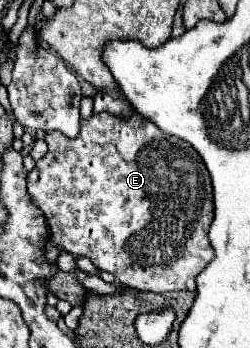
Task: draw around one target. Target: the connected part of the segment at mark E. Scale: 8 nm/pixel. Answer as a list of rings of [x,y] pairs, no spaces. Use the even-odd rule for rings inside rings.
[[[95,113],[89,119],[81,119],[81,131],[75,139],[63,137],[59,131],[49,131],[45,135],[45,143],[49,145],[49,151],[45,153],[43,159],[35,163],[33,171],[27,175],[27,191],[33,197],[33,203],[45,213],[55,245],[69,251],[73,257],[81,257],[81,255],[89,257],[97,269],[113,273],[117,283],[137,291],[151,291],[151,293],[167,293],[167,291],[183,291],[183,289],[195,291],[197,287],[195,277],[215,257],[215,251],[207,237],[209,225],[213,221],[213,189],[211,189],[211,179],[209,179],[209,171],[205,163],[201,161],[199,153],[189,143],[163,133],[155,123],[139,117],[137,113],[133,113],[127,119],[115,117],[111,113]]]

